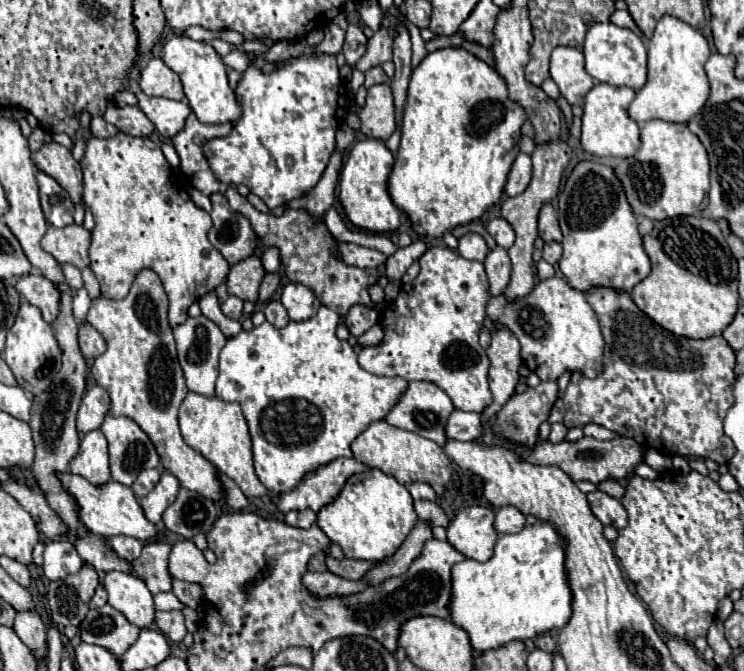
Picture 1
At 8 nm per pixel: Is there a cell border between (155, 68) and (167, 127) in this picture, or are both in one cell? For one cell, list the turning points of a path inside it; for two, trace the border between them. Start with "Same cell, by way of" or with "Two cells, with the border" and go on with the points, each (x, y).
Two cells, with the border (141, 90), (145, 94), (147, 94), (147, 96), (163, 97), (176, 101), (184, 100), (185, 98)

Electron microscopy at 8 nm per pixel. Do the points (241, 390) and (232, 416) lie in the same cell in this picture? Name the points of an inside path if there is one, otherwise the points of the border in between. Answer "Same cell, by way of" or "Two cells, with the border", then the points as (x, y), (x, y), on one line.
Two cells, with the border (216, 395), (221, 400), (225, 400), (225, 402), (238, 402), (241, 405), (243, 414), (247, 419), (248, 429), (252, 440), (252, 459), (254, 467)

